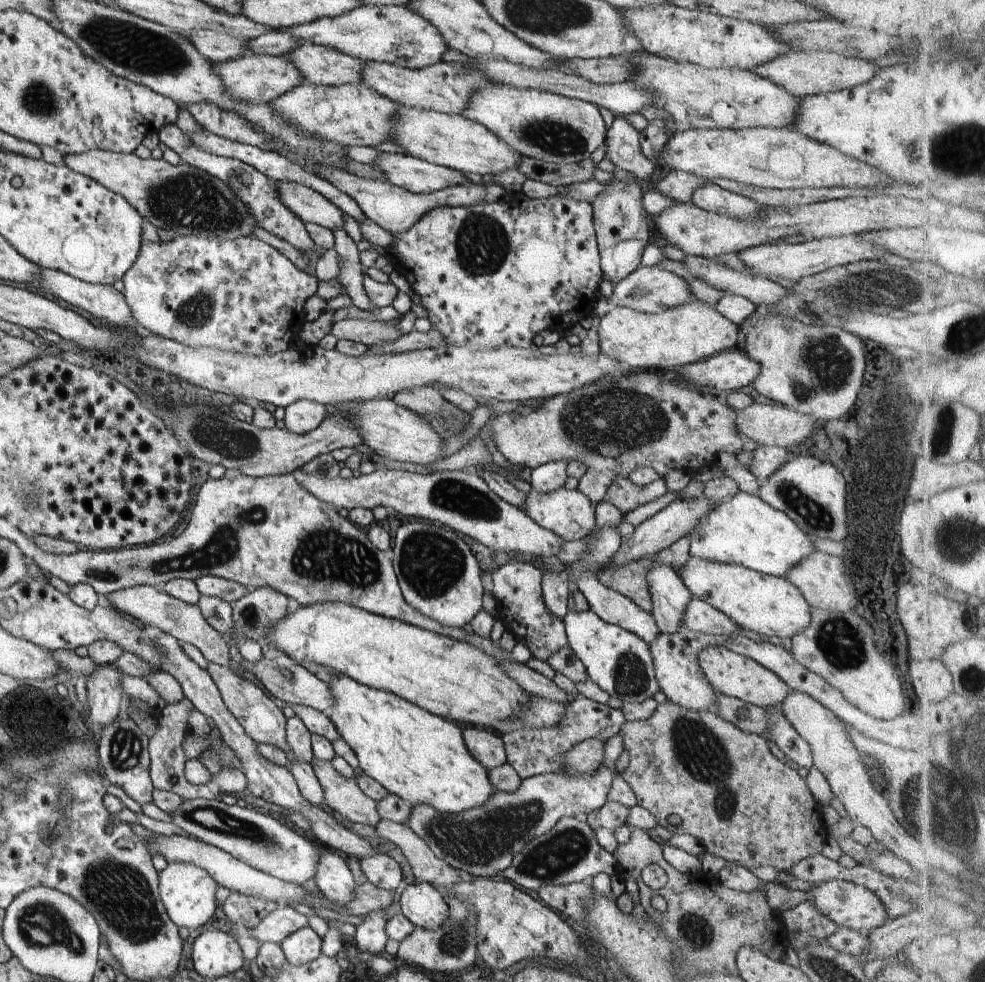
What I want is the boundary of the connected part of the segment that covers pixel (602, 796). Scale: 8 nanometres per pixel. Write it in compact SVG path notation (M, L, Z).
M605 765L582 776L538 774L522 779L516 792L496 791L486 804L462 814L441 815L428 804L418 804L412 807L405 826L412 828L432 853L450 867L475 878L493 877L504 872L532 838L542 837L554 828L560 818L586 817L603 808L616 774L615 768Z

